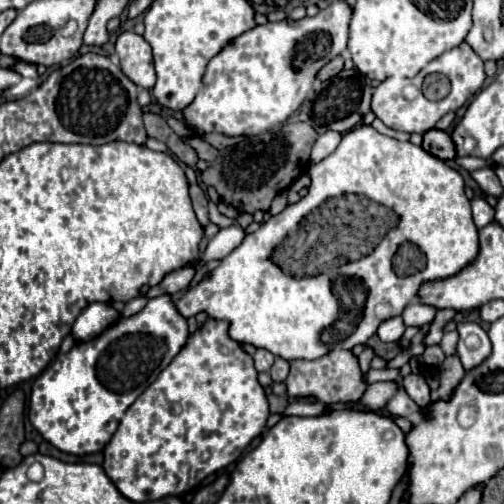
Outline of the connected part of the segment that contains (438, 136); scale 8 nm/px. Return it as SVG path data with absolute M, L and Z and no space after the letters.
M429 129L425 135L423 135L423 145L421 145L427 153L443 159L443 161L449 161L455 157L455 145L451 141L451 137L445 133L445 131L439 131L439 129Z

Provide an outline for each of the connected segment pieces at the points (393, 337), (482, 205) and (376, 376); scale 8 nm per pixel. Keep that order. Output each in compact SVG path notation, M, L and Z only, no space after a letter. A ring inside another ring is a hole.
M391 317L389 321L383 321L383 323L381 323L377 335L379 335L379 339L385 341L385 343L395 343L395 341L399 341L399 337L403 335L403 331L405 331L403 319L401 319L401 317Z
M475 197L475 199L471 201L471 207L473 207L473 221L475 221L475 225L477 225L479 229L483 229L485 225L489 225L489 223L493 221L495 209L487 203L487 199Z
M370 368L367 373L367 380L369 383L378 381L400 381L401 375L399 369L373 369Z

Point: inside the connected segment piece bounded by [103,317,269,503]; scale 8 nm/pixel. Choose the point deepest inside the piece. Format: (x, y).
(206, 406)

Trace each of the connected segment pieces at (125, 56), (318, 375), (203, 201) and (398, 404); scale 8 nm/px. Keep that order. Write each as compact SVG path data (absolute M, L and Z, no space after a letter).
M125 31L117 37L115 51L121 59L123 73L139 87L151 89L155 85L155 69L153 69L153 55L149 49L149 43L133 33Z
M333 351L327 353L315 361L293 361L291 373L287 377L287 393L293 395L313 395L321 403L347 403L357 401L363 391L367 389L367 383L361 377L361 369L357 365L357 357L351 351Z
M191 185L189 187L189 195L191 195L191 203L193 203L193 209L195 209L195 215L197 215L199 223L205 227L209 223L209 217L207 217L207 197L201 191L199 185Z
M403 387L397 389L395 397L387 403L387 411L391 415L397 415L397 417L406 417L409 418L415 416L416 413L419 413L422 410L407 393Z

